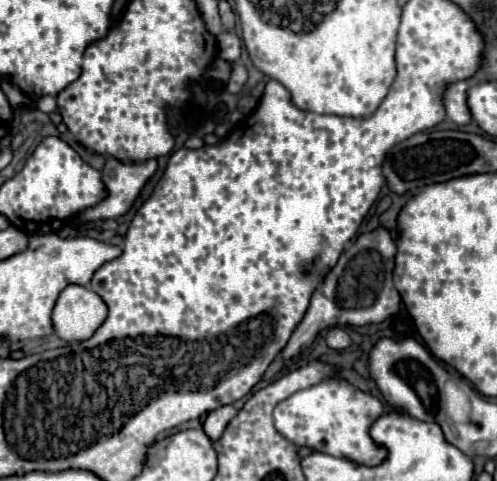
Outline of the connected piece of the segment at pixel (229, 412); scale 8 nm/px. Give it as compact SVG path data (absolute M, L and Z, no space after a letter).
M228 404L228 406L222 406L222 408L218 408L218 410L212 410L212 412L206 416L206 420L204 420L204 432L206 432L212 440L218 440L218 438L224 434L228 422L230 422L234 416L236 416L236 408L230 406L230 404Z

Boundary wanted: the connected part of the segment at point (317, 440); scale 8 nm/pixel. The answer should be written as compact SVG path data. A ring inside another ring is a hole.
M332 380L298 390L282 400L274 408L274 424L276 430L296 446L308 446L314 452L348 458L358 464L378 464L386 452L372 442L368 428L382 412L384 404L378 398L354 388L346 380Z

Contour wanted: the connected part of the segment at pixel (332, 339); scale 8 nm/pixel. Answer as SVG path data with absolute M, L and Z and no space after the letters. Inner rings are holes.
M330 328L328 336L326 336L326 344L334 350L344 350L348 348L352 342L350 342L350 336L342 330L342 328Z

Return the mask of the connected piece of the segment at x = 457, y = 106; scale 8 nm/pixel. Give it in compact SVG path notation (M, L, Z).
M454 82L448 86L444 94L444 106L450 120L458 126L466 126L472 122L472 114L468 108L468 82Z

